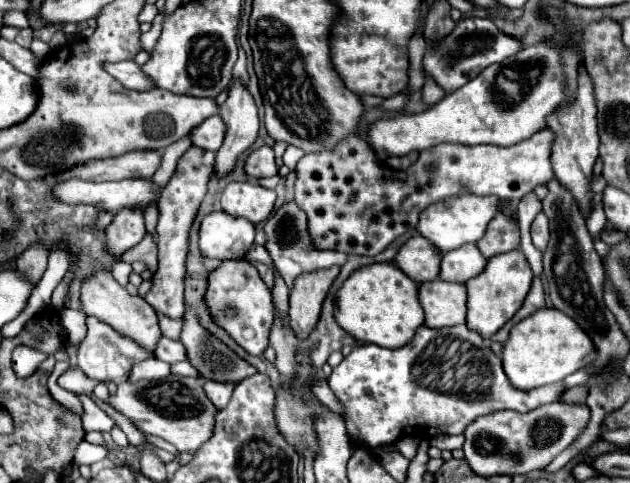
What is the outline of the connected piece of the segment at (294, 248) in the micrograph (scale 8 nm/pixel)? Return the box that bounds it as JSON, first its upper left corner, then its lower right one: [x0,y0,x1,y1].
[265,202,347,290]

